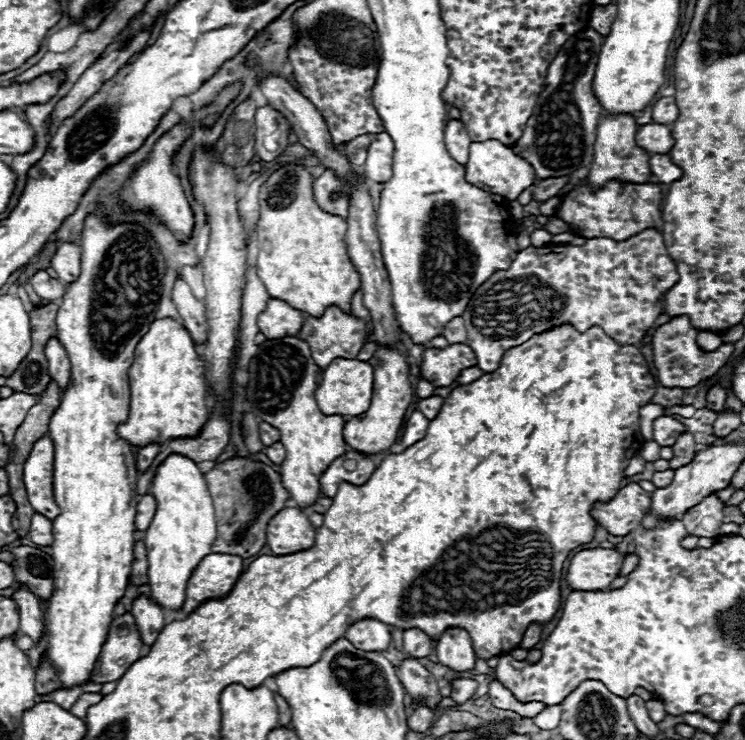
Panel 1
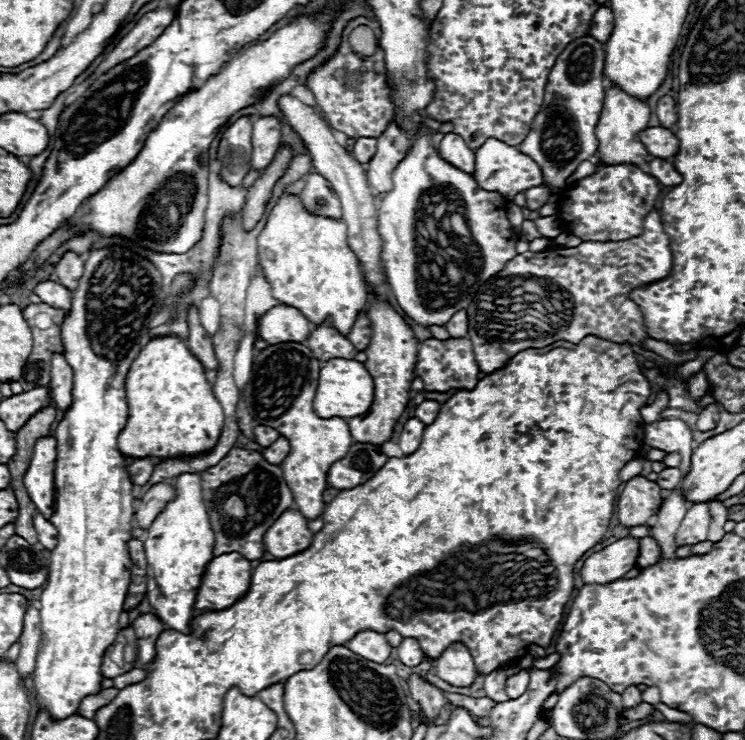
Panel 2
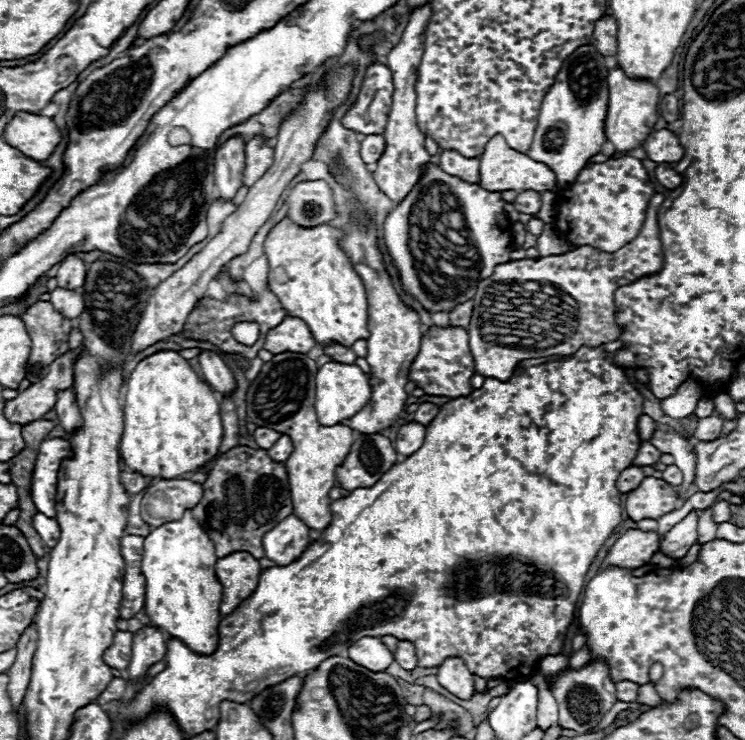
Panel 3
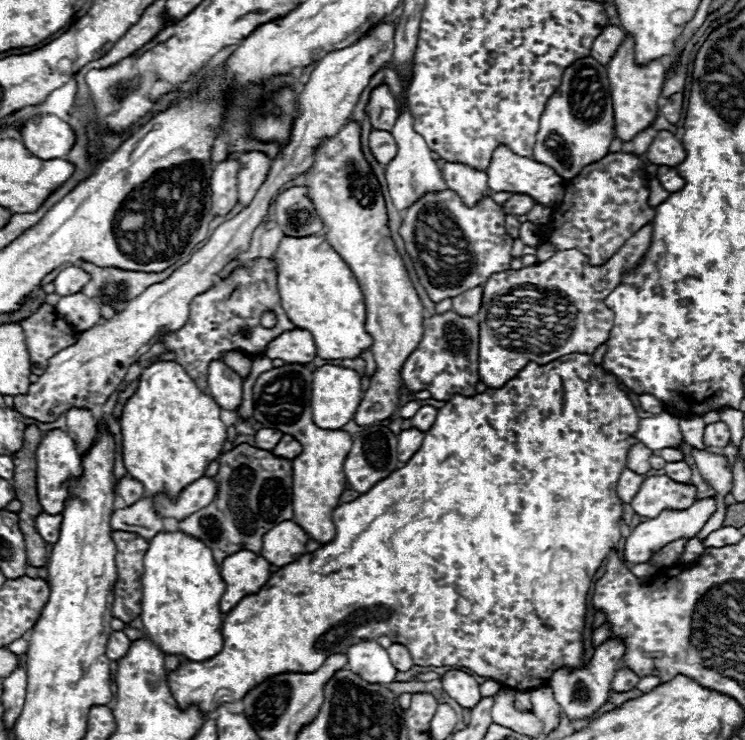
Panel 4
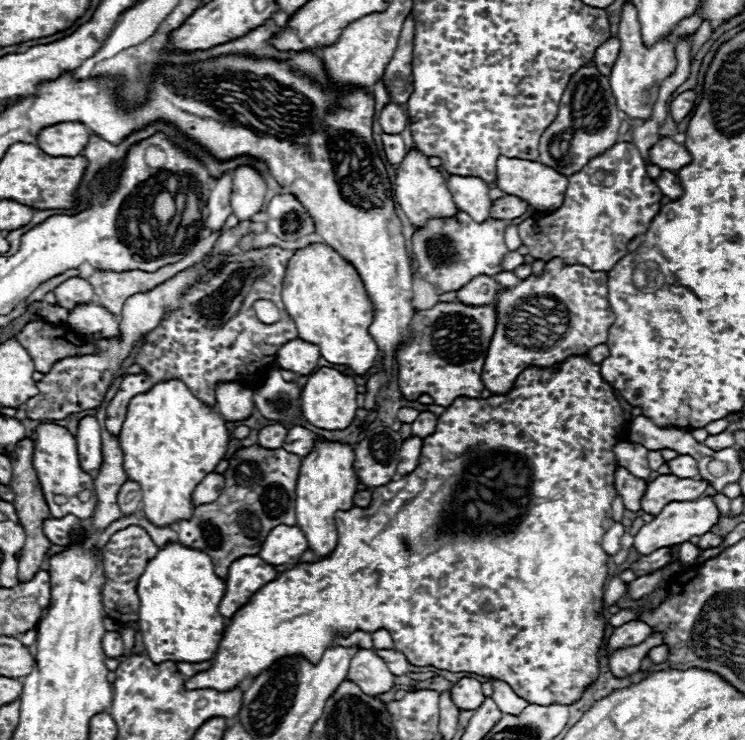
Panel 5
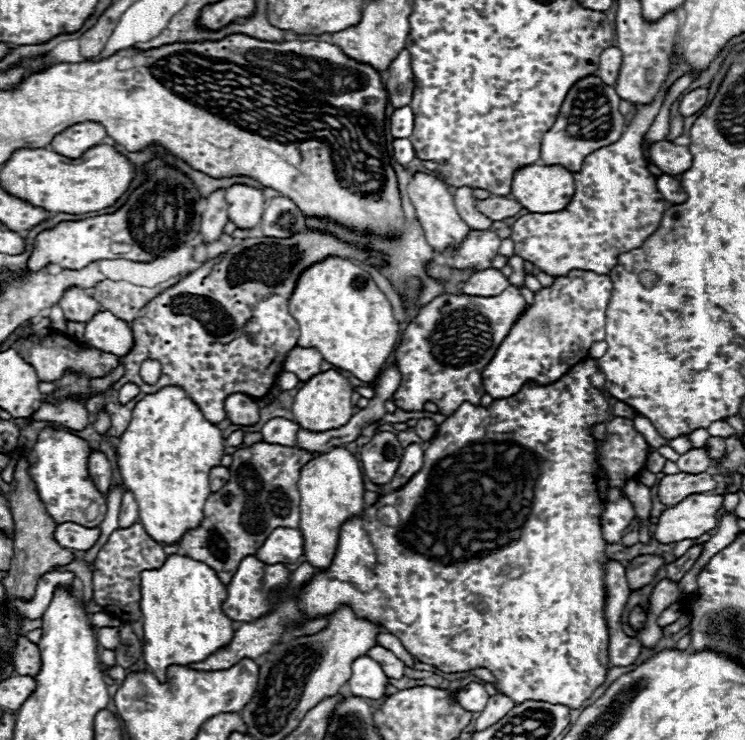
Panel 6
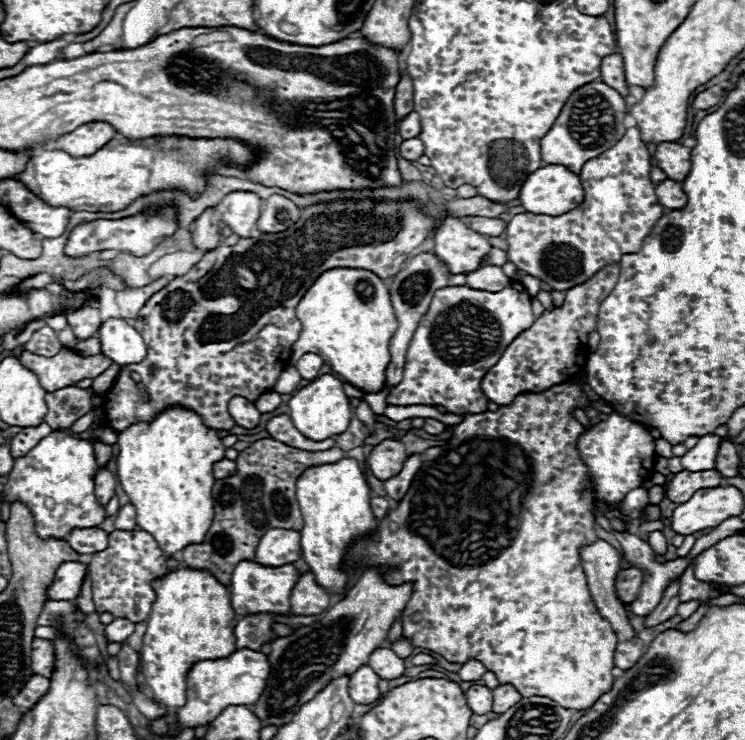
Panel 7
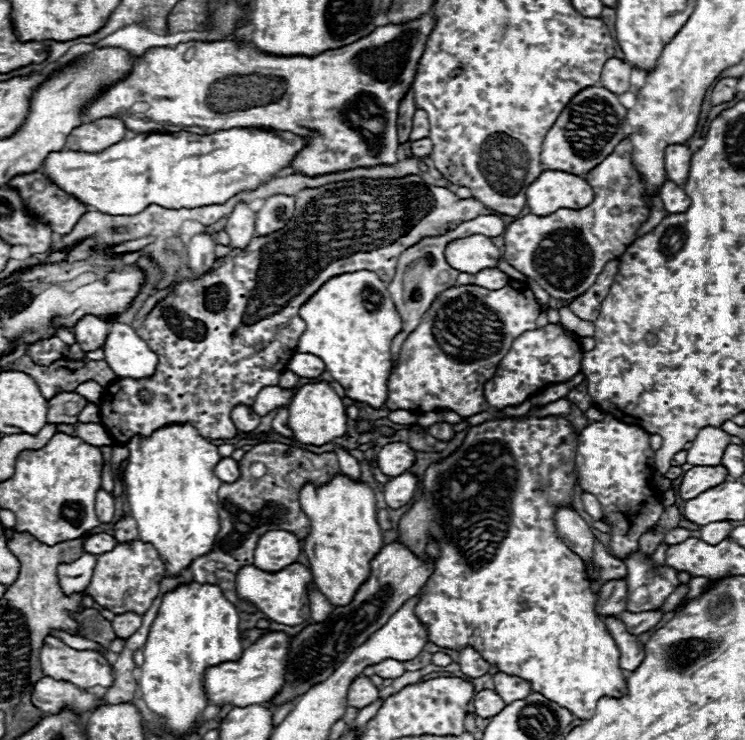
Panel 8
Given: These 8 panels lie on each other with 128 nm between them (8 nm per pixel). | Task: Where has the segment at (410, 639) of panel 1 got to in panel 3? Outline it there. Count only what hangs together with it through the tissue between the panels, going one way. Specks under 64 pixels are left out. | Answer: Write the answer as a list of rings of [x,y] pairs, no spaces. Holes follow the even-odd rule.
[[[398,642],[398,648],[394,652],[394,658],[398,660],[398,664],[404,670],[414,670],[418,666],[418,658],[416,658],[416,646],[412,642]]]

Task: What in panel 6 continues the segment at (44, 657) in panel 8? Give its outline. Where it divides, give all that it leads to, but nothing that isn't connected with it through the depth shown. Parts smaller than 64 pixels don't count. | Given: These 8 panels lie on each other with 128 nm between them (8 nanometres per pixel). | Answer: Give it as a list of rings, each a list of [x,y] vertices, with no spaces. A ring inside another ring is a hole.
[[[20,636],[14,644],[14,648],[10,650],[10,662],[14,666],[16,674],[28,674],[28,676],[36,676],[40,670],[40,652],[38,646],[34,642],[30,642],[28,638]]]

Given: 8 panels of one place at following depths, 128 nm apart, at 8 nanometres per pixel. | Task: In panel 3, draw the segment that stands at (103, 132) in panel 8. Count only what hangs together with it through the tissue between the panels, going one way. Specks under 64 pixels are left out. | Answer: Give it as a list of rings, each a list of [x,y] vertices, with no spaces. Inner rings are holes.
[[[18,112],[4,128],[2,138],[16,150],[20,150],[24,156],[32,160],[46,160],[58,142],[62,140],[60,130],[52,122],[52,118]]]

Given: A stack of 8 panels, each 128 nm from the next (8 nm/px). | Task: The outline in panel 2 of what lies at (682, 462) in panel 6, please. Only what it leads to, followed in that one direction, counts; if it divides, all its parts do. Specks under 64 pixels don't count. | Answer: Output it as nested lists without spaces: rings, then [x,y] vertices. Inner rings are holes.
[[[666,468],[666,470],[662,470],[662,472],[658,474],[656,484],[658,484],[660,488],[664,488],[664,490],[674,490],[674,488],[680,484],[680,480],[682,480],[682,474],[680,474],[678,468]]]

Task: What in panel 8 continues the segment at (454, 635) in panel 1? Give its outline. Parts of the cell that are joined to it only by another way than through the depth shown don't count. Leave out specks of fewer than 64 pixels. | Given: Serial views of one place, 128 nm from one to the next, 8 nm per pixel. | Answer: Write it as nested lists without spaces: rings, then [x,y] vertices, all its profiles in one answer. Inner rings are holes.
[[[478,690],[474,694],[474,714],[480,718],[492,718],[504,710],[502,698],[494,690]]]

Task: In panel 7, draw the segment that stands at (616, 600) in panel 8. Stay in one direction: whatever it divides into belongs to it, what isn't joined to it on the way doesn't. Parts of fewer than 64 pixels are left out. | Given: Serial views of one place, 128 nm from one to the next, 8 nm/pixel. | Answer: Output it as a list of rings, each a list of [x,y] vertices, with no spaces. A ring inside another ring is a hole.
[[[628,568],[618,574],[616,590],[618,590],[618,596],[624,604],[630,604],[636,600],[640,586],[642,586],[642,570],[640,568]]]

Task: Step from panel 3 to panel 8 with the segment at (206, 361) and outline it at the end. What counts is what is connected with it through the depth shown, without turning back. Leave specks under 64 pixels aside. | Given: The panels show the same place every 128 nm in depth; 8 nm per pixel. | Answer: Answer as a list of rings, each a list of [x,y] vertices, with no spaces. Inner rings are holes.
[[[238,404],[232,408],[232,422],[240,432],[252,432],[260,424],[260,416],[244,404]]]

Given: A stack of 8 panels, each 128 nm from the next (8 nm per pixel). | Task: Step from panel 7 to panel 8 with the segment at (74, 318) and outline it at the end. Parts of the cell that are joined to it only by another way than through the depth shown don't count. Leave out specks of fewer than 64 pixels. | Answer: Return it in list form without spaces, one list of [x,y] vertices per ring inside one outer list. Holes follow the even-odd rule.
[[[92,314],[80,318],[80,322],[76,322],[74,326],[76,342],[84,352],[96,350],[98,346],[102,346],[106,340],[106,334],[108,334],[108,324],[102,318],[96,318]]]

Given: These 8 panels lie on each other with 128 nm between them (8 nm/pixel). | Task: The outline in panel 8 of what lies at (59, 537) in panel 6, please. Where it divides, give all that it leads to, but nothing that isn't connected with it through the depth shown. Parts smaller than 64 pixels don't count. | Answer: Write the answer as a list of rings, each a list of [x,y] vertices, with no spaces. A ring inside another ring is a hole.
[[[100,532],[100,534],[84,536],[82,550],[88,554],[104,554],[104,552],[110,552],[114,546],[116,546],[116,540],[110,534]]]

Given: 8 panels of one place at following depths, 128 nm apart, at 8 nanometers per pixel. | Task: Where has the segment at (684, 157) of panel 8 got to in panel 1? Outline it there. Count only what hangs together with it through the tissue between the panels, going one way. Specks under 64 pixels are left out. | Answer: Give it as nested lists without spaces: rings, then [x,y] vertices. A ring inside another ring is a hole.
[[[644,124],[638,128],[636,144],[650,154],[666,154],[674,146],[670,126],[666,124]]]

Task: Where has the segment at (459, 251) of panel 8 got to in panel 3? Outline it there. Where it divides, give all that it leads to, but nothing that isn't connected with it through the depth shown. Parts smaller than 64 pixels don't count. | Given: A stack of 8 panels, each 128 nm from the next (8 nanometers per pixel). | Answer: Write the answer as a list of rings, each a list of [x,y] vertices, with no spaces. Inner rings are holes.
[[[430,2],[412,10],[412,14],[408,16],[408,24],[404,28],[402,40],[388,54],[388,62],[386,62],[392,72],[392,78],[394,78],[394,94],[392,94],[392,110],[390,110],[388,124],[384,130],[386,146],[384,146],[384,154],[376,162],[374,182],[394,202],[400,202],[412,190],[412,186],[420,178],[420,166],[430,162],[430,154],[424,148],[424,134],[420,132],[418,122],[416,122],[416,114],[414,114],[414,108],[416,108],[414,86],[418,80],[418,66],[422,60],[422,52],[424,52],[424,34],[426,34],[426,26],[428,26],[430,18],[432,18]]]

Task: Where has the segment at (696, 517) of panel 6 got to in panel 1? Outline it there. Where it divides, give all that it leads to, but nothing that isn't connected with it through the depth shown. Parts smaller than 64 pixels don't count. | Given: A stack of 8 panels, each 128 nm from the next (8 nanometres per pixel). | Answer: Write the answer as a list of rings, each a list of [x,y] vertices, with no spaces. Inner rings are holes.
[[[604,548],[582,550],[570,560],[566,572],[566,584],[574,592],[604,590],[618,576],[622,562],[624,556],[618,554],[616,550],[604,550]]]

